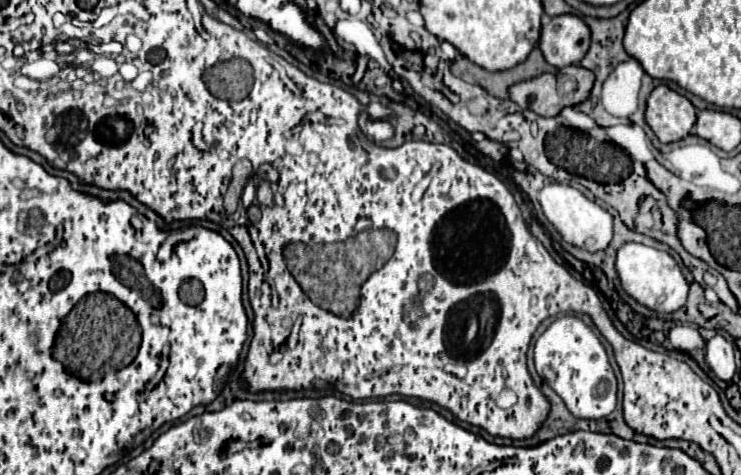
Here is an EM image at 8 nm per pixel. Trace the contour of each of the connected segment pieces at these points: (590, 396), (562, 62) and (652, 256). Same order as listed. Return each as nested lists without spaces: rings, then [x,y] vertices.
[[[575,315],[555,319],[535,343],[535,369],[539,377],[565,401],[579,419],[607,417],[617,403],[617,381],[599,337]]]
[[[577,15],[551,17],[541,27],[539,49],[545,61],[557,69],[575,65],[589,49],[589,27]]]
[[[625,243],[617,251],[615,267],[617,267],[623,289],[637,303],[645,305],[647,309],[653,309],[653,311],[659,311],[659,313],[675,313],[677,309],[681,309],[687,303],[689,283],[687,283],[683,271],[679,269],[679,265],[675,263],[675,259],[669,253],[657,251],[653,247],[641,245],[641,243]]]

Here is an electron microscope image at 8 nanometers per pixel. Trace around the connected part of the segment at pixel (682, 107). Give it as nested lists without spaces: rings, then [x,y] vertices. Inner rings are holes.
[[[657,85],[645,109],[645,121],[661,143],[673,143],[691,133],[697,111],[691,101],[667,85]]]

